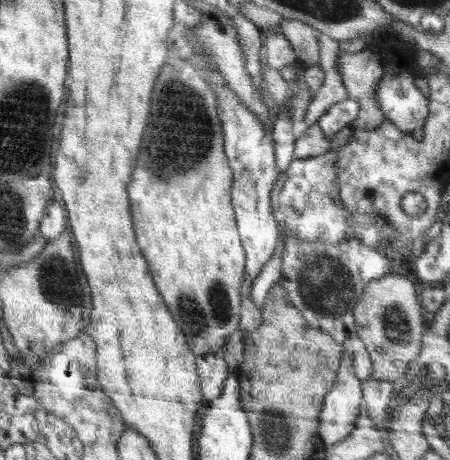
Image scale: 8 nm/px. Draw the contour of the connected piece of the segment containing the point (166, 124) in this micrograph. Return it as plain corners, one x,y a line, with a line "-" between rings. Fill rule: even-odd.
169,55
164,66
154,83
151,96
151,115
147,120
147,129
143,132
140,143
141,165
137,166
137,177
128,183
128,197
133,197
132,221
137,221
136,240
141,241
140,251
147,260
157,291
161,294
163,301
167,304
172,318
177,322
184,339
185,345
196,355
216,354
219,347
223,347
228,337
238,329
240,322
241,294
240,287
245,273
246,253
244,252
236,217
231,203
232,169
230,168
226,153
224,152
224,135
222,125
218,118
217,99
212,89
205,83
200,71
189,63
177,57

